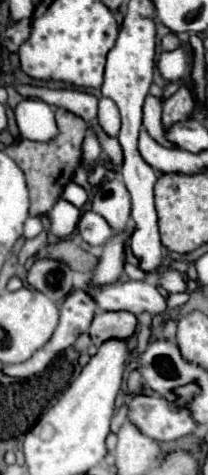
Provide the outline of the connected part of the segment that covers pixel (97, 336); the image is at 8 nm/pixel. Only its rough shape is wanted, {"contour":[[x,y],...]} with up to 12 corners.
{"contour":[[130,312],[96,314],[90,338],[106,340],[128,340],[136,332]]}

